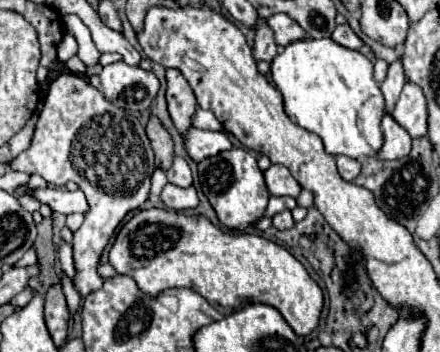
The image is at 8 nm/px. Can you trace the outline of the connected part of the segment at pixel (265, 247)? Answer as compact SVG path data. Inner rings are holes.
M151 208L137 212L127 224L121 226L109 250L109 264L117 270L117 274L131 276L137 282L139 290L149 296L157 296L167 288L193 288L211 306L223 312L237 310L245 304L269 304L277 308L281 316L287 320L287 324L295 330L295 334L301 336L317 328L319 314L323 308L321 288L315 284L315 280L311 280L303 264L285 248L255 234L221 230L215 224L211 224L205 216L187 216L177 210Z

